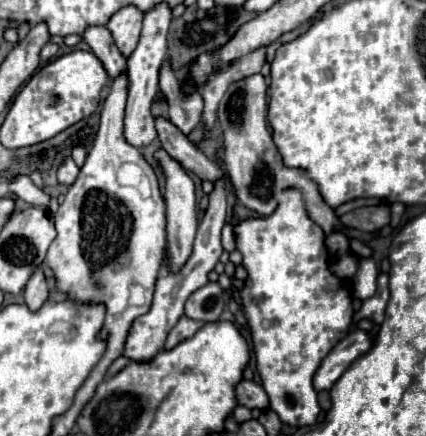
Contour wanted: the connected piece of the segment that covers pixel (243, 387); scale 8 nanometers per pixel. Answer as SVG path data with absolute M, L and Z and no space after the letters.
M240 380L234 388L236 400L238 404L246 406L246 408L268 408L268 396L264 392L264 388L252 380Z

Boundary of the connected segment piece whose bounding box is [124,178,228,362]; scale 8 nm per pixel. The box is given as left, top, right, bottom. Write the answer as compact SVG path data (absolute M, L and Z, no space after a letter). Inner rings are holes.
M214 180L214 188L210 192L210 204L208 210L198 226L196 232L196 240L194 240L194 252L188 258L188 262L184 264L184 268L178 274L164 274L158 278L156 282L156 290L154 290L154 300L152 300L152 308L148 314L140 316L134 320L134 326L128 334L126 340L126 348L124 348L124 356L136 360L136 362L146 362L150 358L154 358L154 354L158 350L162 350L166 334L170 332L170 328L174 328L174 324L178 322L178 318L184 312L184 302L186 298L198 290L200 286L204 286L208 282L208 272L214 270L220 254L222 254L222 244L220 244L220 230L226 222L226 200L228 200L228 180Z

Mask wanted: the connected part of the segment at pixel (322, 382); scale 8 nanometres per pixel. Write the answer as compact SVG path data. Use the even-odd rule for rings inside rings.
M364 330L350 332L342 342L338 342L332 352L324 358L320 364L316 376L314 376L314 388L316 390L330 390L332 384L348 370L348 366L366 354L372 346L372 336Z

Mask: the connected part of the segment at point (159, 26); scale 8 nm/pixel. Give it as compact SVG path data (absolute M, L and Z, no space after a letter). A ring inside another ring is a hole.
M156 4L150 12L146 12L140 42L128 58L130 88L128 88L128 106L126 106L126 118L124 118L124 136L132 146L138 146L138 148L148 146L158 136L150 108L152 108L152 100L156 92L160 90L158 76L166 60L166 32L168 32L170 22L172 22L172 8L168 4Z

